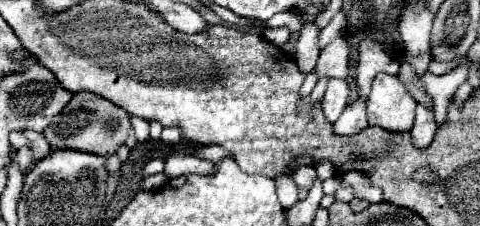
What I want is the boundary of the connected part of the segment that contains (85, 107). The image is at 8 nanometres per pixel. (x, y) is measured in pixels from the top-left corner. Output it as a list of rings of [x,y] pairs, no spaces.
[[[77,92],[61,110],[59,116],[53,118],[53,122],[43,130],[51,150],[81,150],[81,152],[91,152],[91,154],[101,154],[101,156],[111,156],[115,150],[125,142],[127,134],[131,130],[129,114],[115,106],[113,102],[89,94],[89,92]]]

